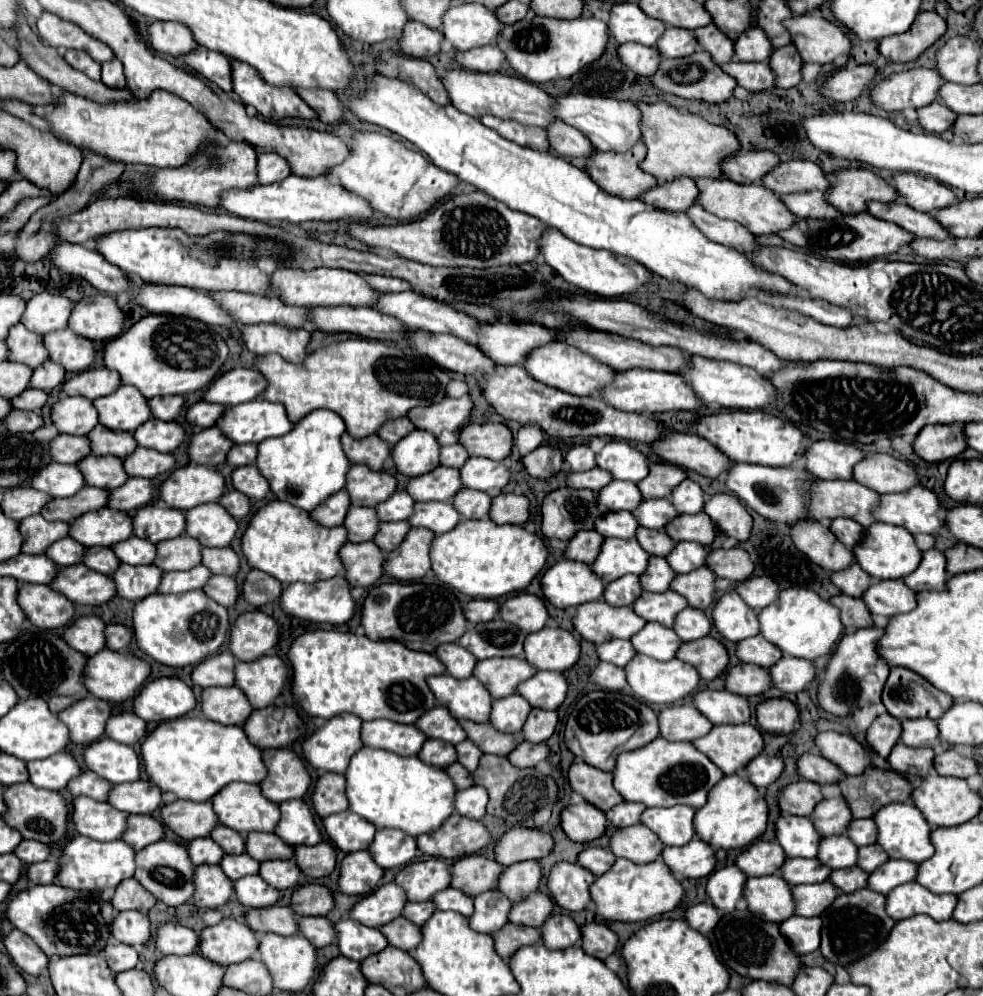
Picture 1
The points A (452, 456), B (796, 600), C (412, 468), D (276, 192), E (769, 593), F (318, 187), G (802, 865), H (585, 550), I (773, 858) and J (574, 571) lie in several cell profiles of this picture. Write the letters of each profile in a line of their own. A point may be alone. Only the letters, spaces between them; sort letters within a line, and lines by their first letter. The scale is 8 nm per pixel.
A
B
C
D F
E
G
H
I
J

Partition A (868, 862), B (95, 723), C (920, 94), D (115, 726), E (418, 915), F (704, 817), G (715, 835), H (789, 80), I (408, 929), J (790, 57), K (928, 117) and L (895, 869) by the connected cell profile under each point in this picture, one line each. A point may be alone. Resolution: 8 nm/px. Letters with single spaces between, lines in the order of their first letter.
A
B
C
D
E
F G
H J
I
K
L

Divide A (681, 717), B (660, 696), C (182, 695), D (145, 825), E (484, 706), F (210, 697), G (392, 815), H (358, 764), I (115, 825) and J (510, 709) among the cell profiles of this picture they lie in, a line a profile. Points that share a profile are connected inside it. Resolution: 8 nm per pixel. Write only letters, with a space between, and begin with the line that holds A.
A
B
C
D
E
F
G H
I
J

